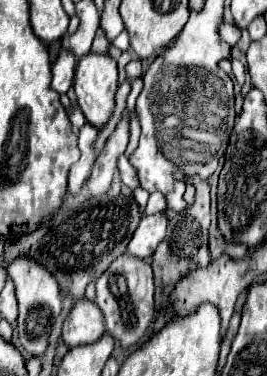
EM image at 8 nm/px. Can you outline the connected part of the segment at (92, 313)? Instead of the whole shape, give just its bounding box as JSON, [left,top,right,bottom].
[63,299,105,347]

